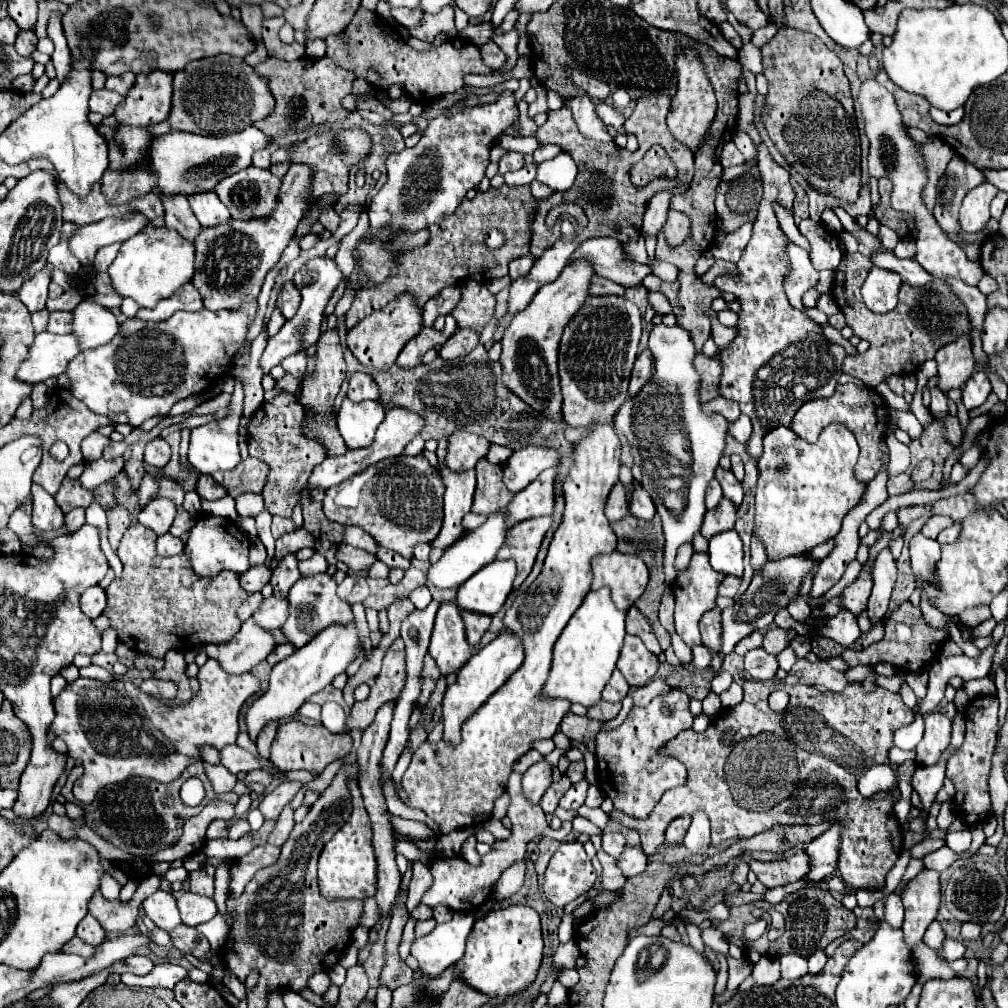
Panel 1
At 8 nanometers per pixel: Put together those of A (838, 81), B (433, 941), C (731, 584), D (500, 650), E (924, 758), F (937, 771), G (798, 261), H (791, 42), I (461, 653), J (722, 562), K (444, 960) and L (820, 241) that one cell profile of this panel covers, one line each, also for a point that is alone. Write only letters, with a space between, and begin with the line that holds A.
A H
B K
C
D
E
F
G
I
J
L

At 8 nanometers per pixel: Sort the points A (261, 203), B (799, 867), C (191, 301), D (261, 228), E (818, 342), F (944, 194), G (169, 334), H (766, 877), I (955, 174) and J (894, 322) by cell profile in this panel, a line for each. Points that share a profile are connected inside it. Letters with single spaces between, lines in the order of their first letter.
A
B H
C
D
E
F I
G
J

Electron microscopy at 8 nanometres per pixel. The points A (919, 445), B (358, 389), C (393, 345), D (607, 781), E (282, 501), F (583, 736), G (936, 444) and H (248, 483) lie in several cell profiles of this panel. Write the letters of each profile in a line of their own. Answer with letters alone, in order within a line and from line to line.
A G
B
C
D
E
F
H

